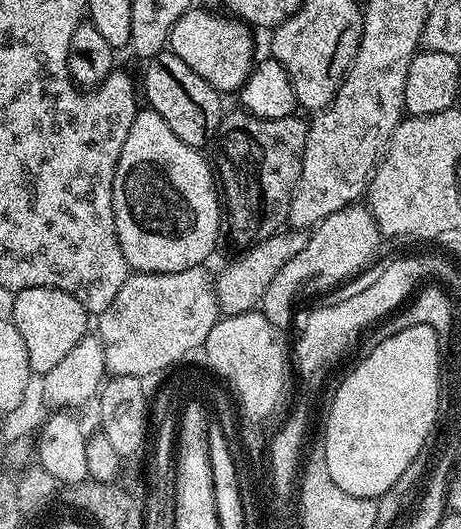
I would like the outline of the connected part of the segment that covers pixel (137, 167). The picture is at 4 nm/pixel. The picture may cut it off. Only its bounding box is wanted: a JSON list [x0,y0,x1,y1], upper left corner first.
[112,107,220,273]

